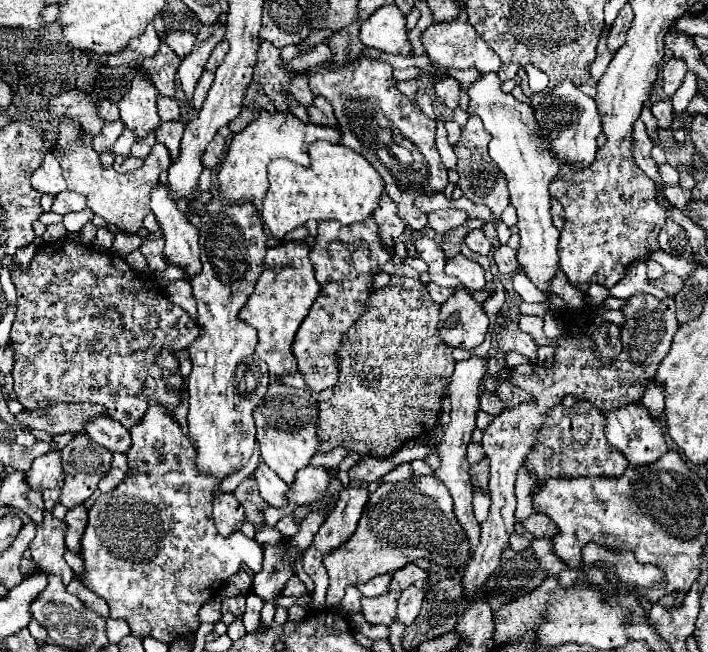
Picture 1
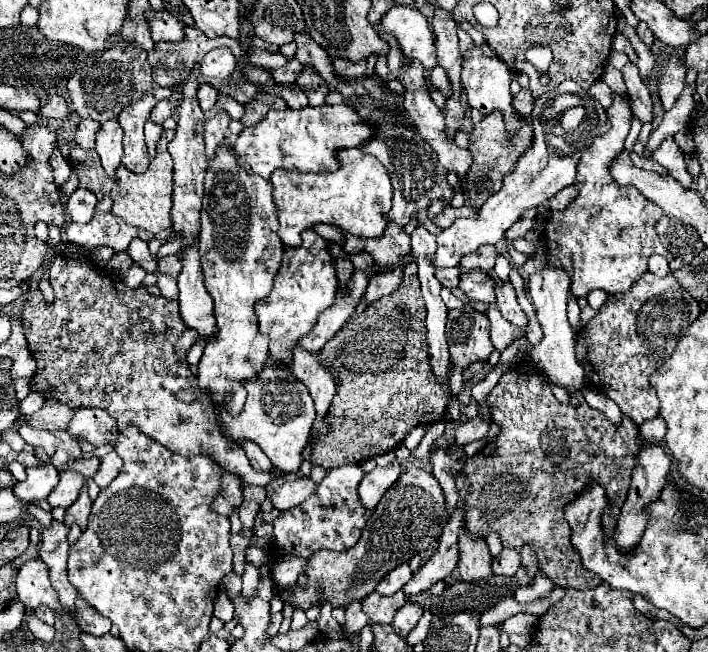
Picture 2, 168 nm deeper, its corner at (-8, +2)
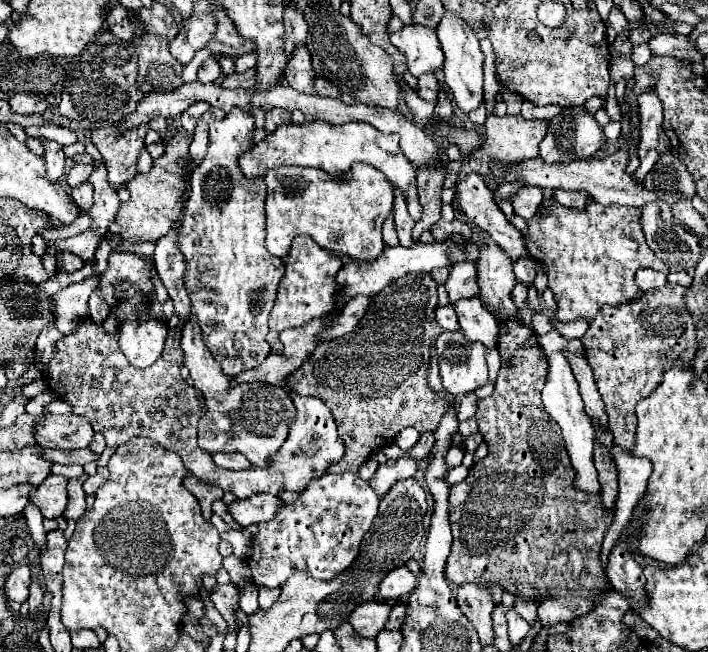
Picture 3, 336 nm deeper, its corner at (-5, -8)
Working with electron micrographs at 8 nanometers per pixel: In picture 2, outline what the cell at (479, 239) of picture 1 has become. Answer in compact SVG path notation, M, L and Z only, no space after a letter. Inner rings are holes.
M488 244L488 246L480 246L476 252L464 256L460 262L460 268L464 272L474 270L474 268L482 268L488 274L494 268L494 262L496 262L496 248L492 244Z

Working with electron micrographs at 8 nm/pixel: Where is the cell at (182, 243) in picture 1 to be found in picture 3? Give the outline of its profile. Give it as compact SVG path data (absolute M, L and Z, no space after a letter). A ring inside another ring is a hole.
M191 318L183 326L181 348L185 352L185 366L193 378L193 386L203 392L205 398L205 414L199 422L197 446L207 452L239 452L255 466L267 466L267 458L273 456L281 444L287 440L289 422L295 416L295 406L287 396L283 386L253 382L239 384L235 388L229 386L229 376L221 372L221 366L213 360L209 348L201 338L201 330Z

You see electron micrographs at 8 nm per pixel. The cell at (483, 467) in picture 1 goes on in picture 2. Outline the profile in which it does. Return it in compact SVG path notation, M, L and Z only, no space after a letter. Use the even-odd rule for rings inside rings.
M520 362L506 372L488 394L486 404L492 422L500 424L502 432L494 442L488 442L476 456L466 460L464 474L470 480L470 496L464 508L454 510L450 522L444 526L440 556L432 556L412 574L412 580L402 588L404 594L414 596L424 592L434 582L452 574L458 564L460 528L466 528L478 538L498 532L502 544L516 550L520 550L522 544L534 546L540 558L540 570L544 570L556 586L576 590L596 588L602 580L594 572L582 568L580 556L570 544L564 504L590 480L596 480L606 488L612 502L612 508L602 518L604 528L606 532L616 528L630 486L630 474L636 464L636 424L626 415L622 416L620 424L610 422L604 412L586 404L581 392L573 394L568 404L560 404L530 362Z

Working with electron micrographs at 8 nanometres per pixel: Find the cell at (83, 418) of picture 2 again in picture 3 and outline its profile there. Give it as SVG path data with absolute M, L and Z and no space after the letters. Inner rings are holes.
M45 414L41 422L37 422L35 430L37 446L41 448L61 448L61 450L77 450L85 448L93 440L93 428L87 418L69 414Z

